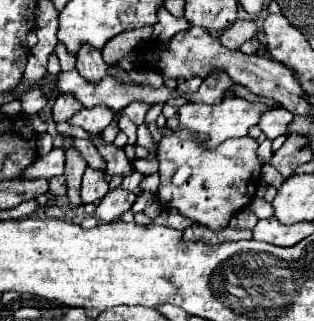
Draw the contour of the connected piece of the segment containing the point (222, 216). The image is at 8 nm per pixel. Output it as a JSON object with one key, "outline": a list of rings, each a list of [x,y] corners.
{"outline":[[[164,128],[164,138],[160,140],[156,150],[156,158],[160,162],[158,202],[164,208],[176,208],[192,222],[208,226],[214,232],[226,228],[230,218],[240,208],[248,206],[256,194],[256,182],[260,182],[260,170],[262,170],[262,164],[256,156],[256,148],[258,148],[258,142],[250,136],[244,136],[244,138],[230,138],[228,142],[224,142],[224,146],[218,146],[216,150],[204,150],[200,146],[200,140],[194,138],[194,134],[188,134],[188,130],[180,128],[178,132],[170,132]]]}

